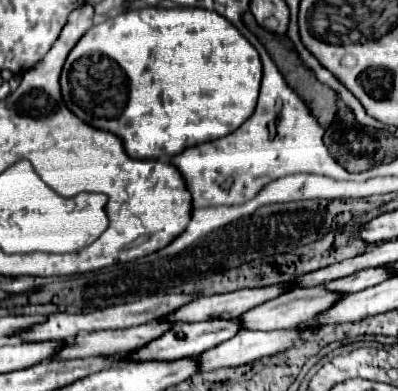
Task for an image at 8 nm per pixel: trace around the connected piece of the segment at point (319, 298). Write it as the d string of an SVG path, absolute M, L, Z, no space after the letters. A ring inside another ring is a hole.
M324 284L310 286L310 288L294 288L288 294L282 294L280 298L274 298L272 302L264 302L264 306L256 306L256 310L248 310L248 314L240 316L246 330L276 330L276 328L292 328L300 326L304 322L316 320L318 314L324 314L330 310L338 300L342 300L344 294L328 290Z

